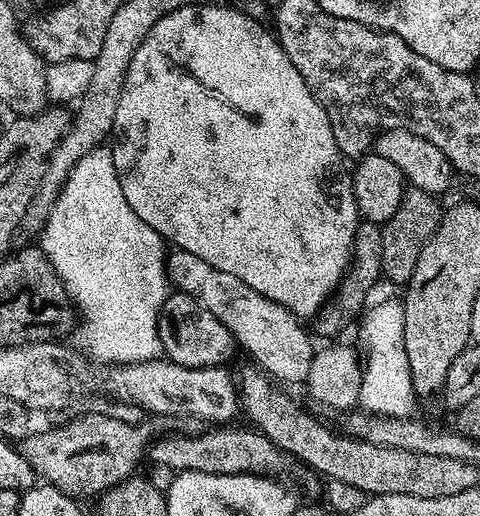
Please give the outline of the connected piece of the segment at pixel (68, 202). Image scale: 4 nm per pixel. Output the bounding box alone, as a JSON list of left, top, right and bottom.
[46,145,171,366]

